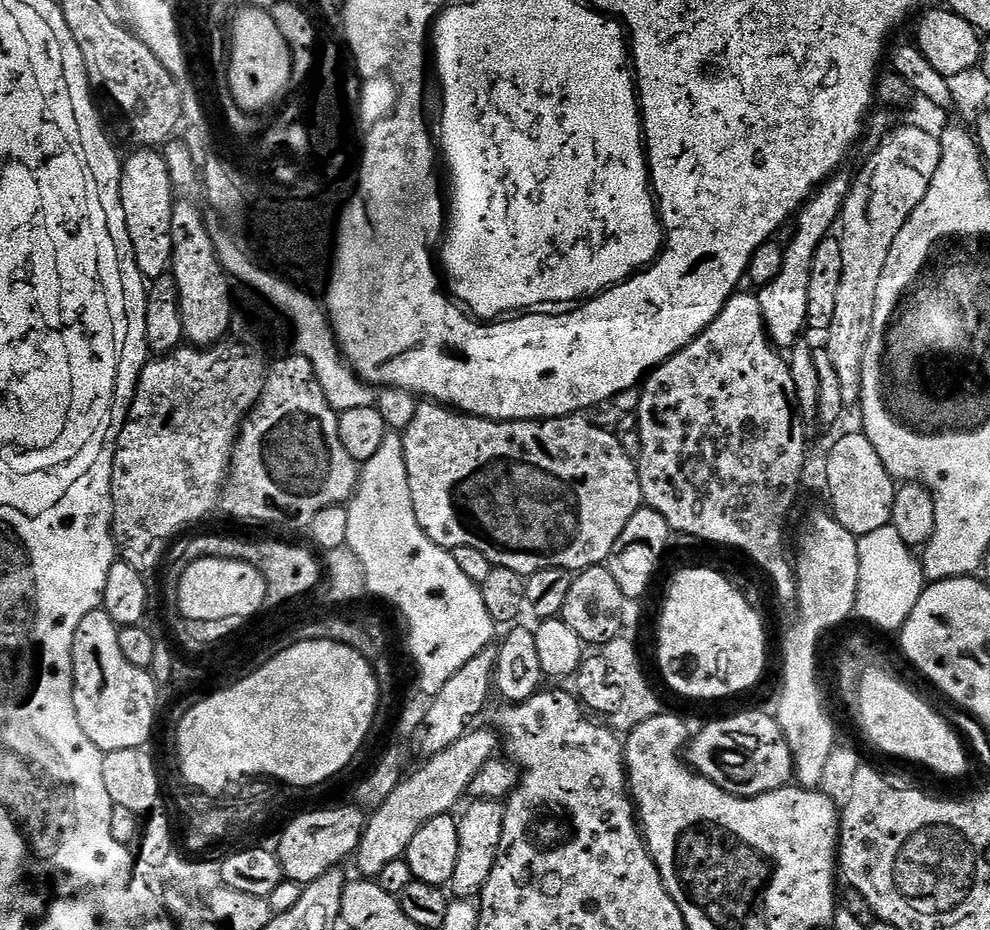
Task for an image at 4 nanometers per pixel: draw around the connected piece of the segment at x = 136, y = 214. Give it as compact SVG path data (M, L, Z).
M142 148L132 152L133 156L123 161L121 170L121 207L126 212L126 225L134 246L138 270L148 282L169 275L172 266L172 206L174 193L170 182L170 170L163 155L156 148Z

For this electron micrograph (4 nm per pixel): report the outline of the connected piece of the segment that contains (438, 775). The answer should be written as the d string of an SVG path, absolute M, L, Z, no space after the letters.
M479 728L469 731L461 740L454 742L454 746L442 750L437 756L427 757L424 765L413 776L412 773L405 775L394 794L390 794L390 798L386 798L386 802L367 817L364 834L354 853L361 877L374 878L390 862L401 859L407 853L410 842L414 842L414 834L418 834L430 818L449 815L452 807L465 799L474 777L498 752L497 733Z

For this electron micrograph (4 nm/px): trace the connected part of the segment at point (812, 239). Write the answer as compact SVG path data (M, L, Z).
M844 174L829 176L815 192L809 196L804 207L795 217L796 233L792 241L787 241L782 270L778 270L778 278L774 282L763 285L759 289L760 306L764 329L768 331L768 338L780 350L791 350L796 347L800 336L808 328L808 303L810 302L810 266L814 262L814 250L829 235L828 232L837 227L840 210L844 207L844 199L848 196L850 187L849 177Z

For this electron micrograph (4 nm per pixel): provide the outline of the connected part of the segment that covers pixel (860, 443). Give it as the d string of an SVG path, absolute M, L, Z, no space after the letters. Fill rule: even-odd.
M863 431L860 432L846 433L829 450L828 461L824 464L824 480L828 483L828 500L832 503L831 515L837 524L850 530L850 534L854 534L858 538L866 534L874 534L874 530L882 530L891 525L894 498L898 487L897 481L889 474L882 462L881 449L876 449L872 445L875 443Z

